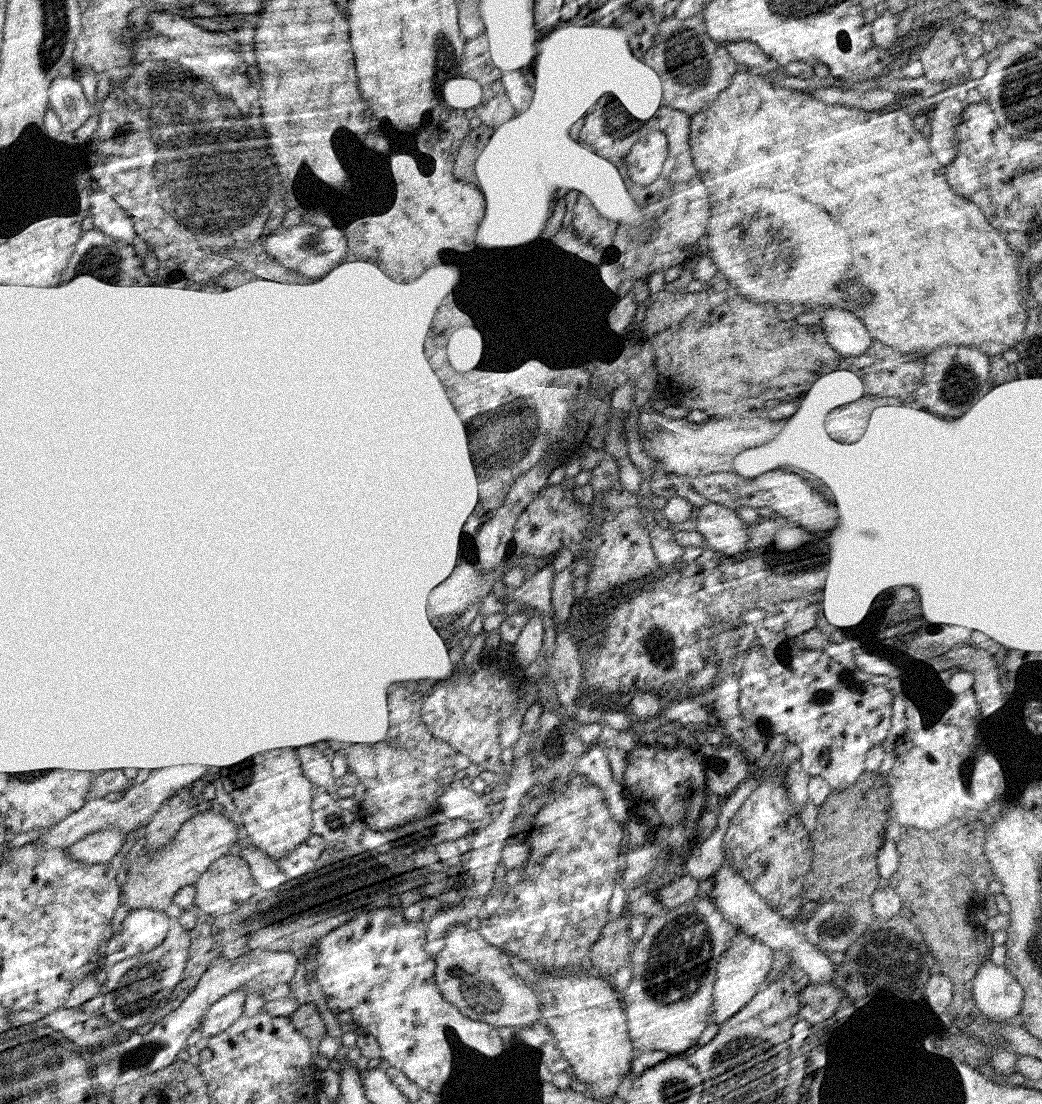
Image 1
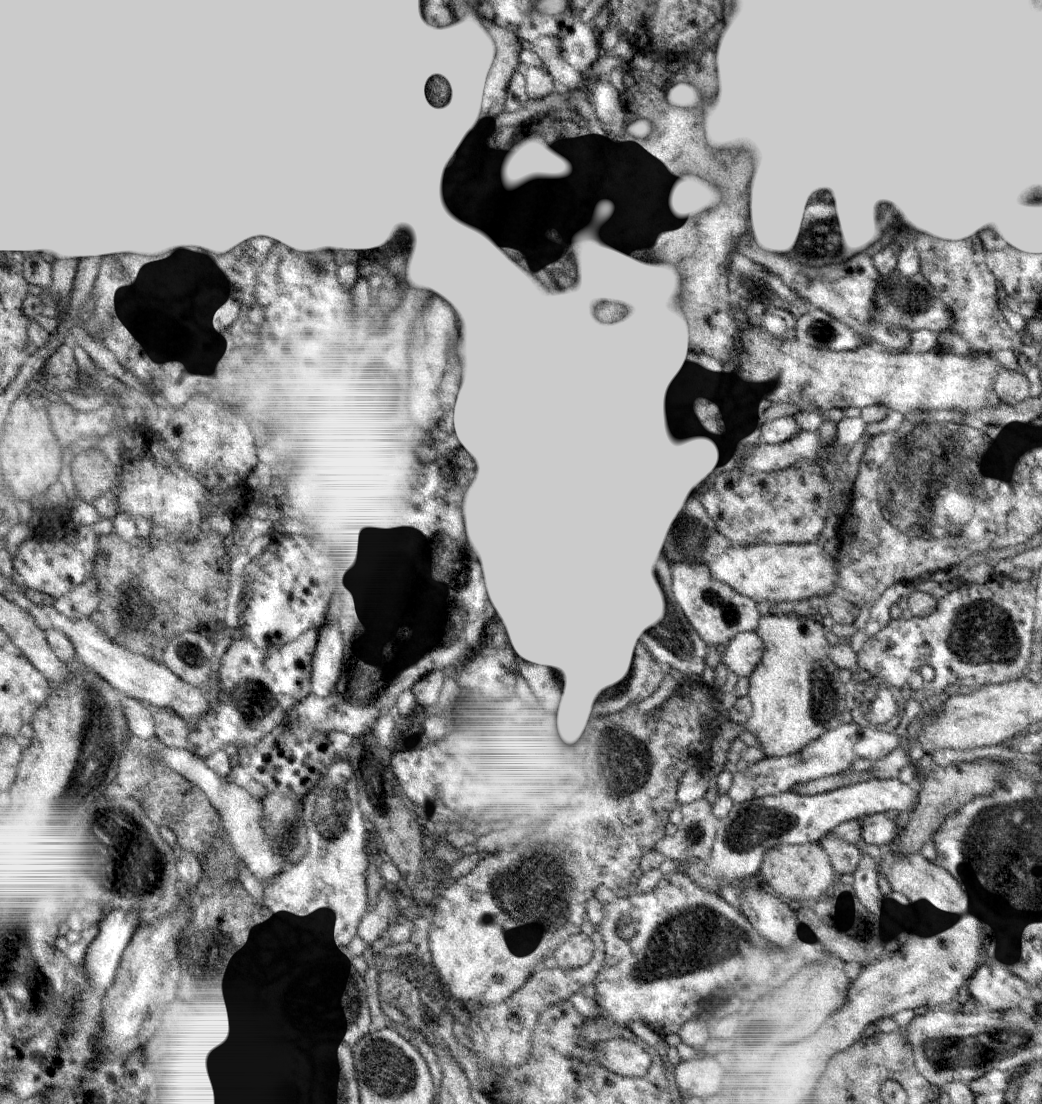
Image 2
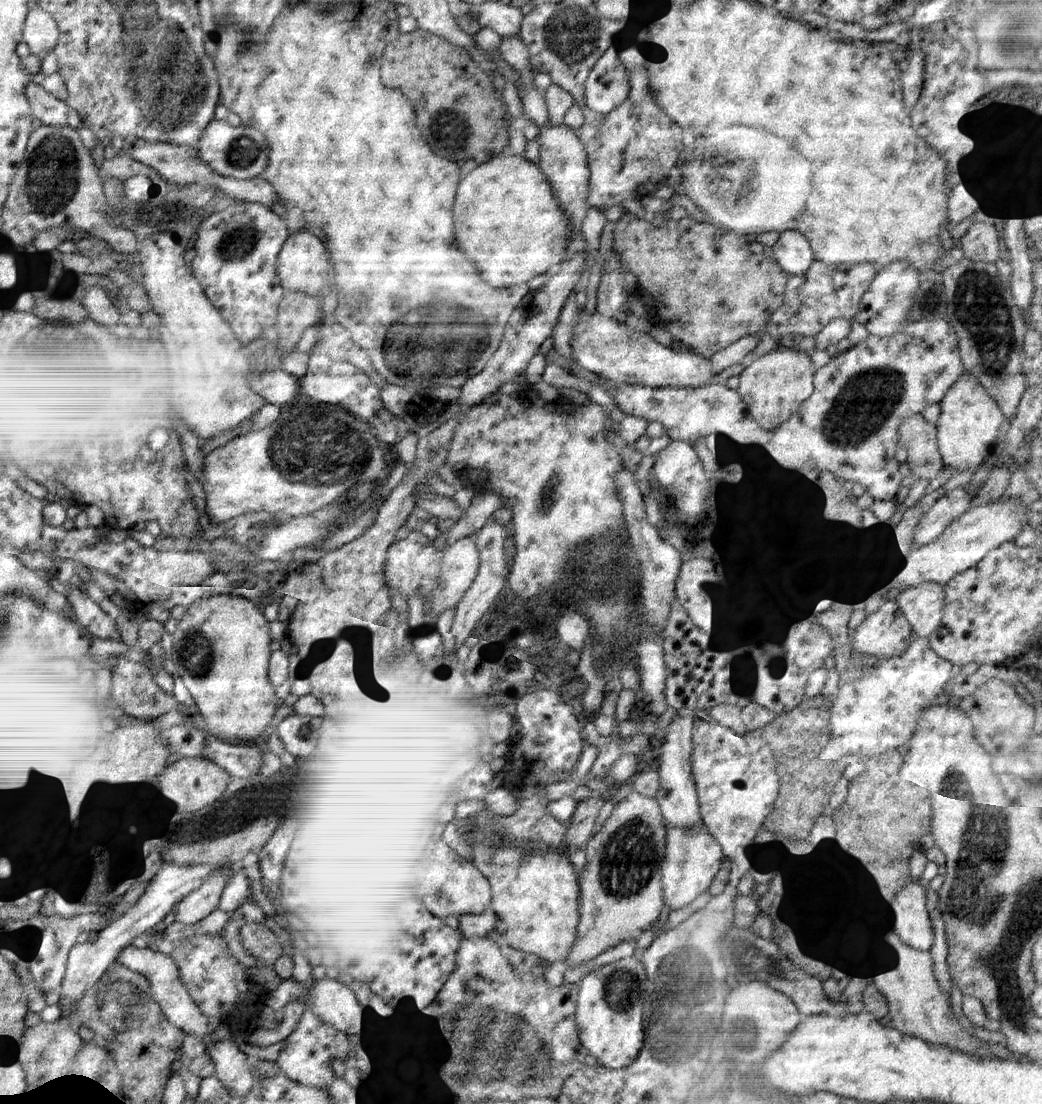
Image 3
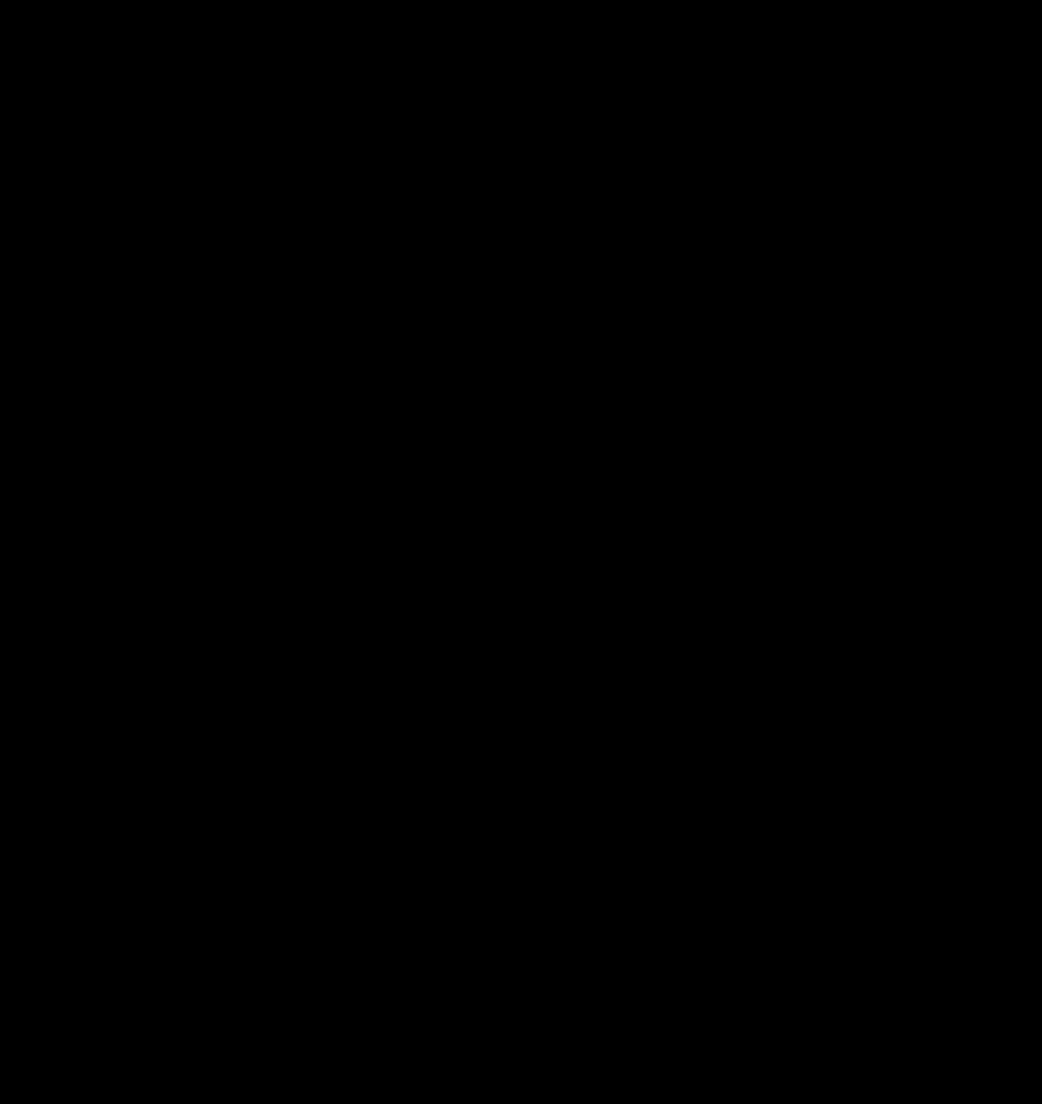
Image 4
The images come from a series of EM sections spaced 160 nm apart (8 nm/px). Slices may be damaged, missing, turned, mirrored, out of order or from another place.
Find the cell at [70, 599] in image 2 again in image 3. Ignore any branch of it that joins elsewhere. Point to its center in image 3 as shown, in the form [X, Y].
[850, 426]

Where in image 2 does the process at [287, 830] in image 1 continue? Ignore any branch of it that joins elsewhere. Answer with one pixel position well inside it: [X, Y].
[796, 695]

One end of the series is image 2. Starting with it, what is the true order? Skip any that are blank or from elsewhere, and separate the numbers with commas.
2, 3, 1

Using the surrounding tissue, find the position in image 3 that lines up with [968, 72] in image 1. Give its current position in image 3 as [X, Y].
[954, 9]

